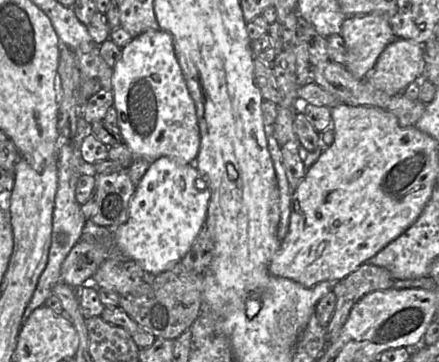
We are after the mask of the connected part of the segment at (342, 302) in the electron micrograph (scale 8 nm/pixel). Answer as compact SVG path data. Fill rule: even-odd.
M362 264L342 280L334 282L336 305L326 327L326 346L337 339L355 303L371 292L391 289L394 282L386 268L373 264Z

